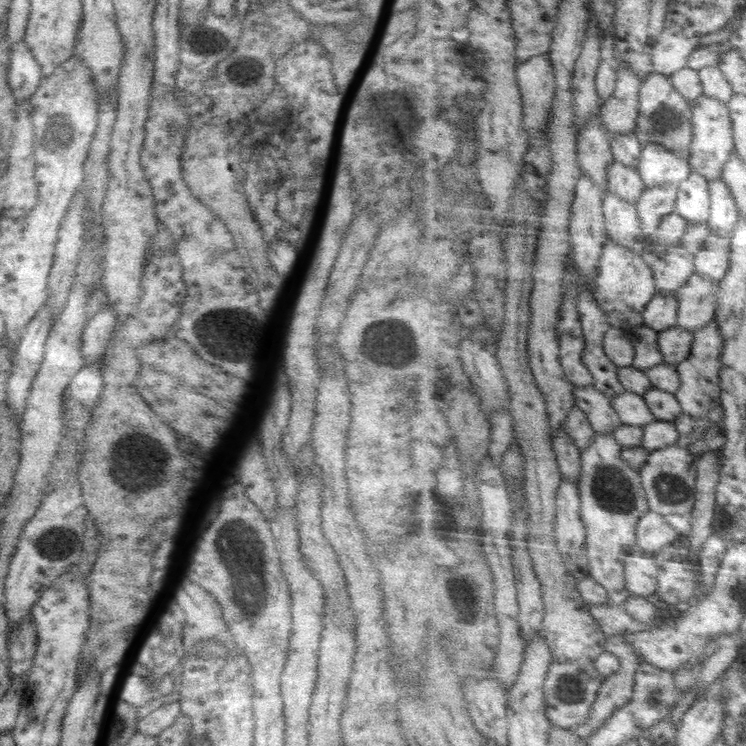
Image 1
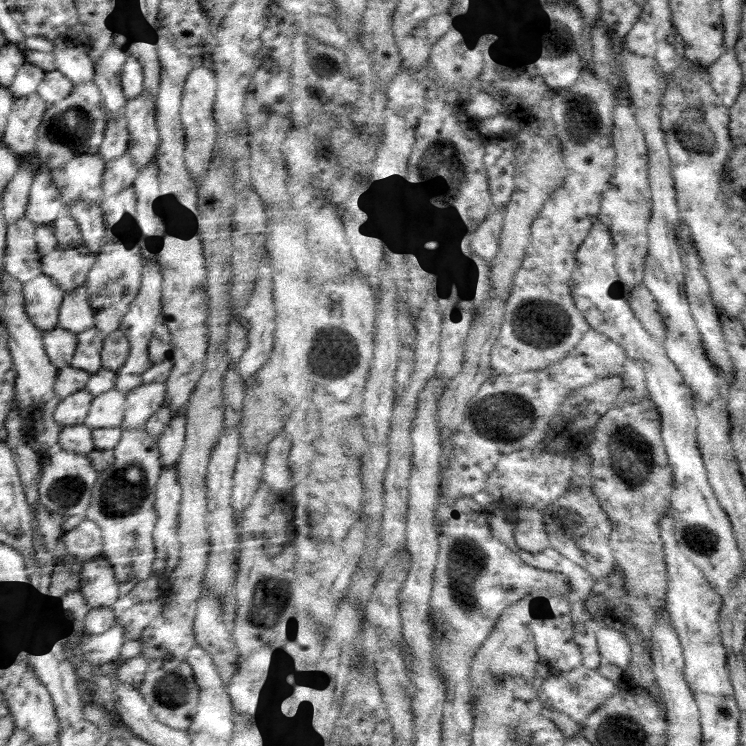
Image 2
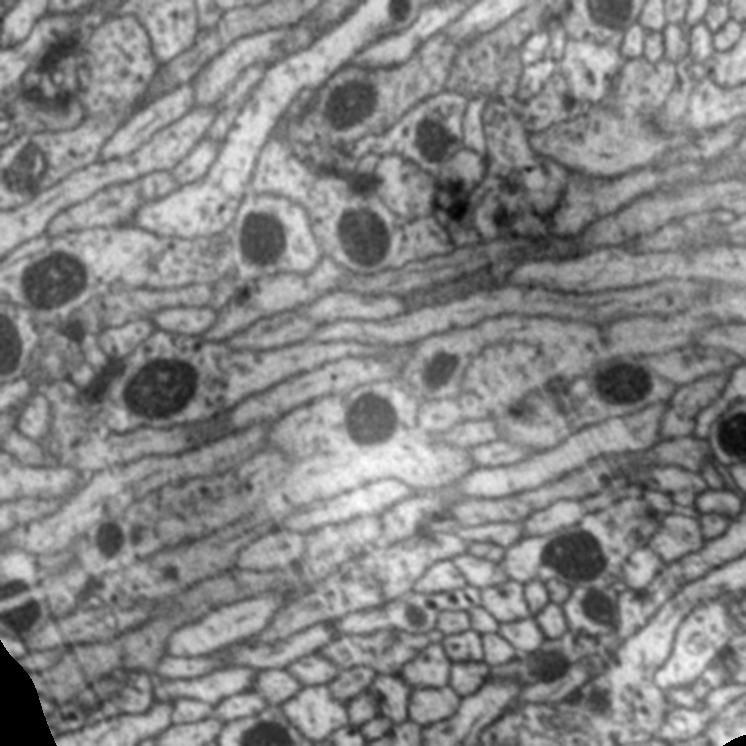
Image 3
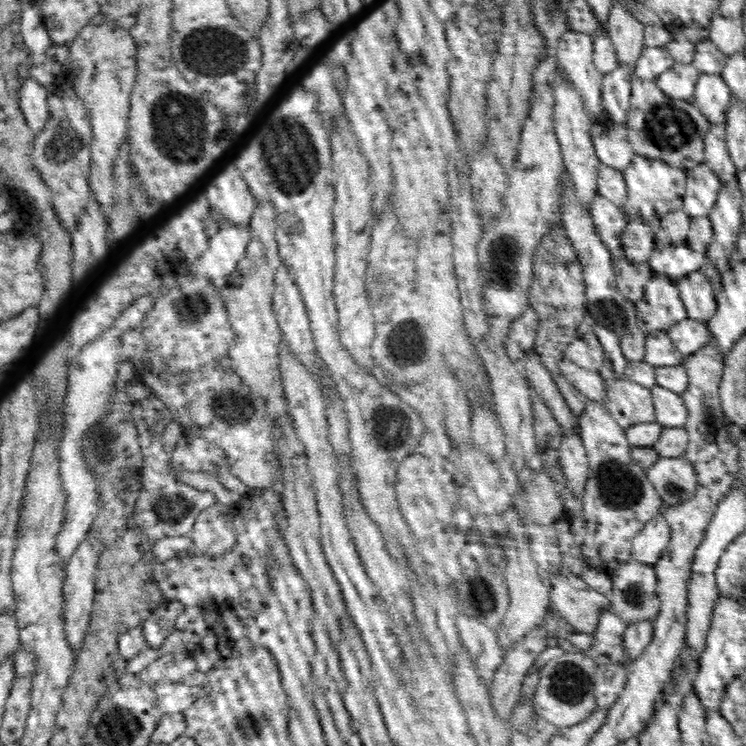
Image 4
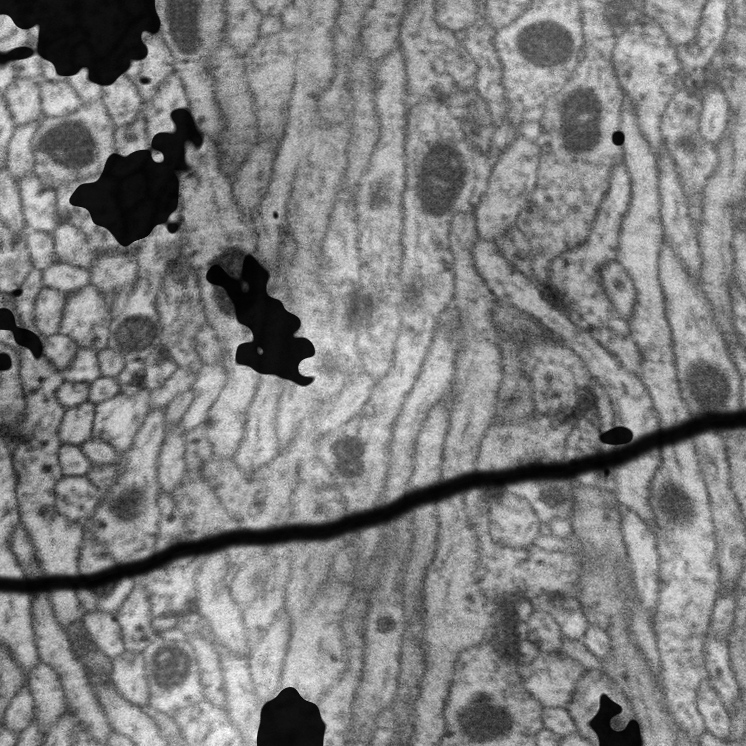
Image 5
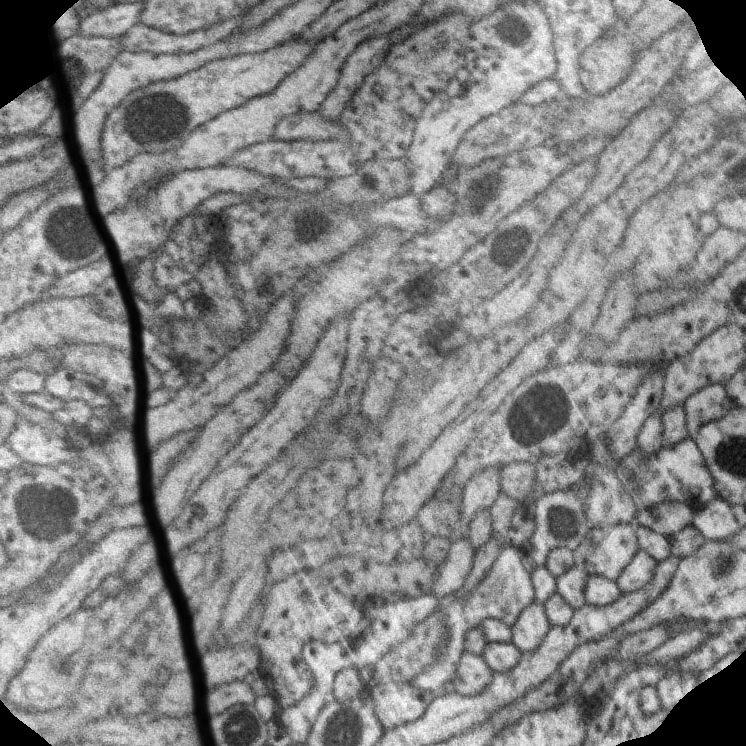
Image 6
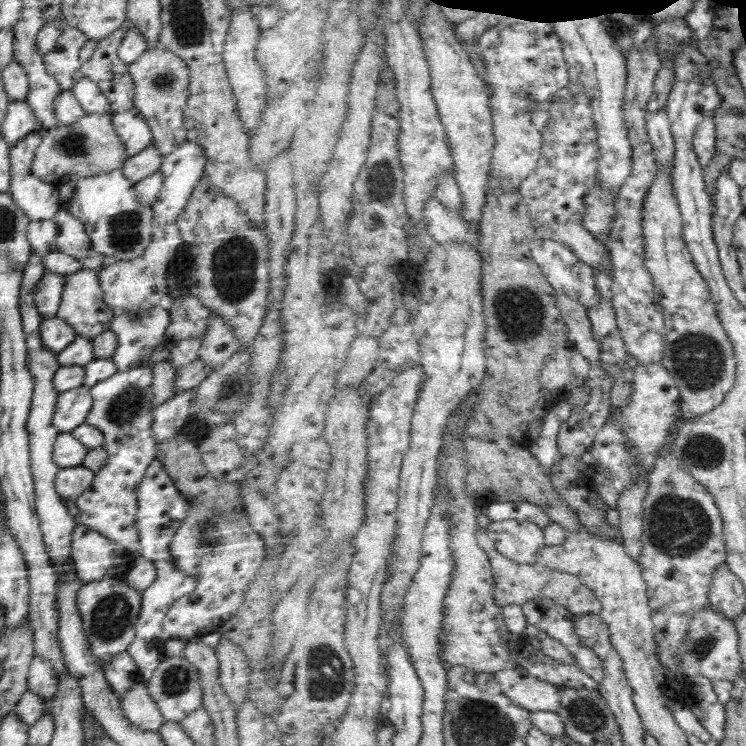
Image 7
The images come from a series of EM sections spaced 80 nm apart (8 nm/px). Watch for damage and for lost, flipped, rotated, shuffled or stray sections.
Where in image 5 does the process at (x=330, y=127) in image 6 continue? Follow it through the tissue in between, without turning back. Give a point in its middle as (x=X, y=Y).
(x=618, y=286)

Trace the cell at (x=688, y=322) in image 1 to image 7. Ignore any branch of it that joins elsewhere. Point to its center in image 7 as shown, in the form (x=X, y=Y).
(x=45, y=291)

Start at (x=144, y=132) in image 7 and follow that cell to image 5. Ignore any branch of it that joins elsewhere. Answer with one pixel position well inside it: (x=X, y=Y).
(x=128, y=143)

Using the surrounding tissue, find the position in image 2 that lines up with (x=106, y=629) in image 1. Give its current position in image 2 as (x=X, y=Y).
(x=657, y=622)

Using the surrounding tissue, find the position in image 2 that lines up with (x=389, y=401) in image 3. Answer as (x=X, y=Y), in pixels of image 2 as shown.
(x=339, y=378)

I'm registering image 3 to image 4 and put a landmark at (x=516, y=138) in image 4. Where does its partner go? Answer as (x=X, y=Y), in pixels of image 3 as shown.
(x=223, y=601)

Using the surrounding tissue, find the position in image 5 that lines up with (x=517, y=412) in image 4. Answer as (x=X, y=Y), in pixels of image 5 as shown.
(x=227, y=434)

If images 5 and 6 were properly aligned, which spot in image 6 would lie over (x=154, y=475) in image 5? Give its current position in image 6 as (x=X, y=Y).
(x=440, y=600)

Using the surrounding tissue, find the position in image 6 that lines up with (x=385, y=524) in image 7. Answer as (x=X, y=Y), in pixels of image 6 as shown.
(x=234, y=464)

